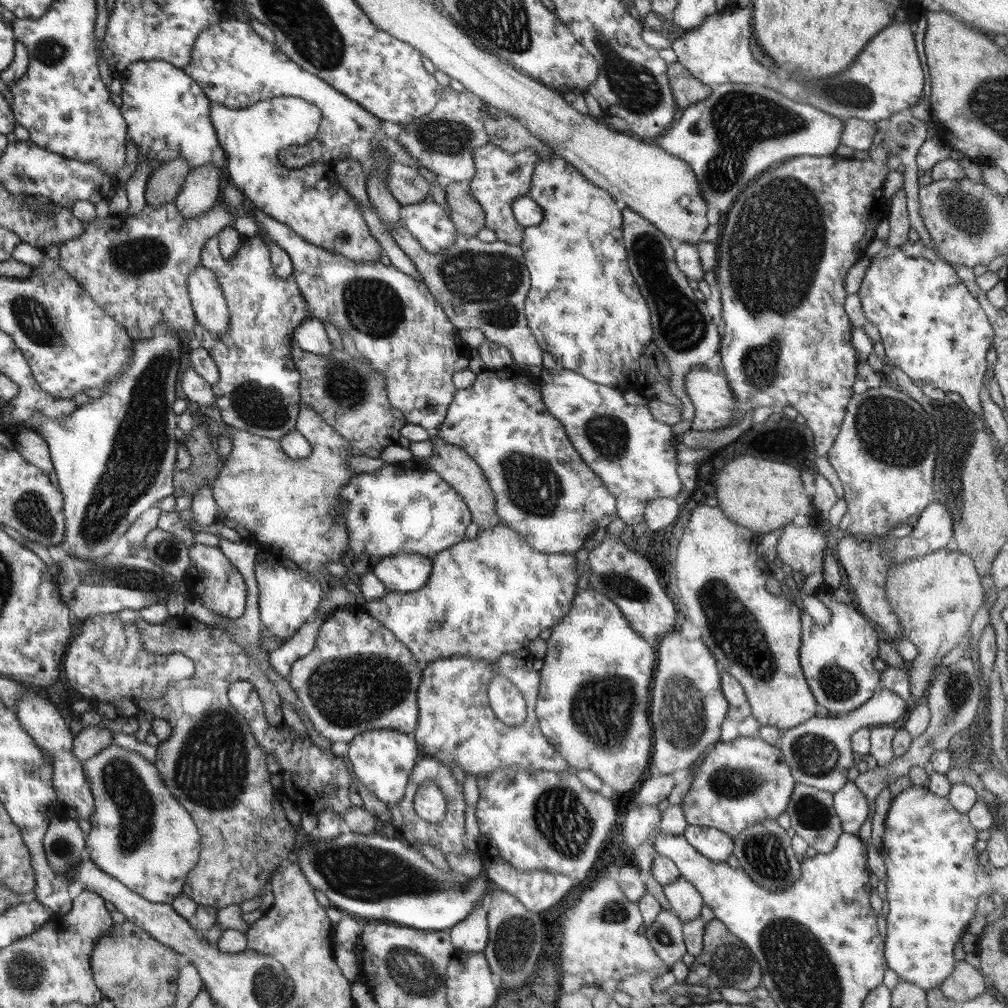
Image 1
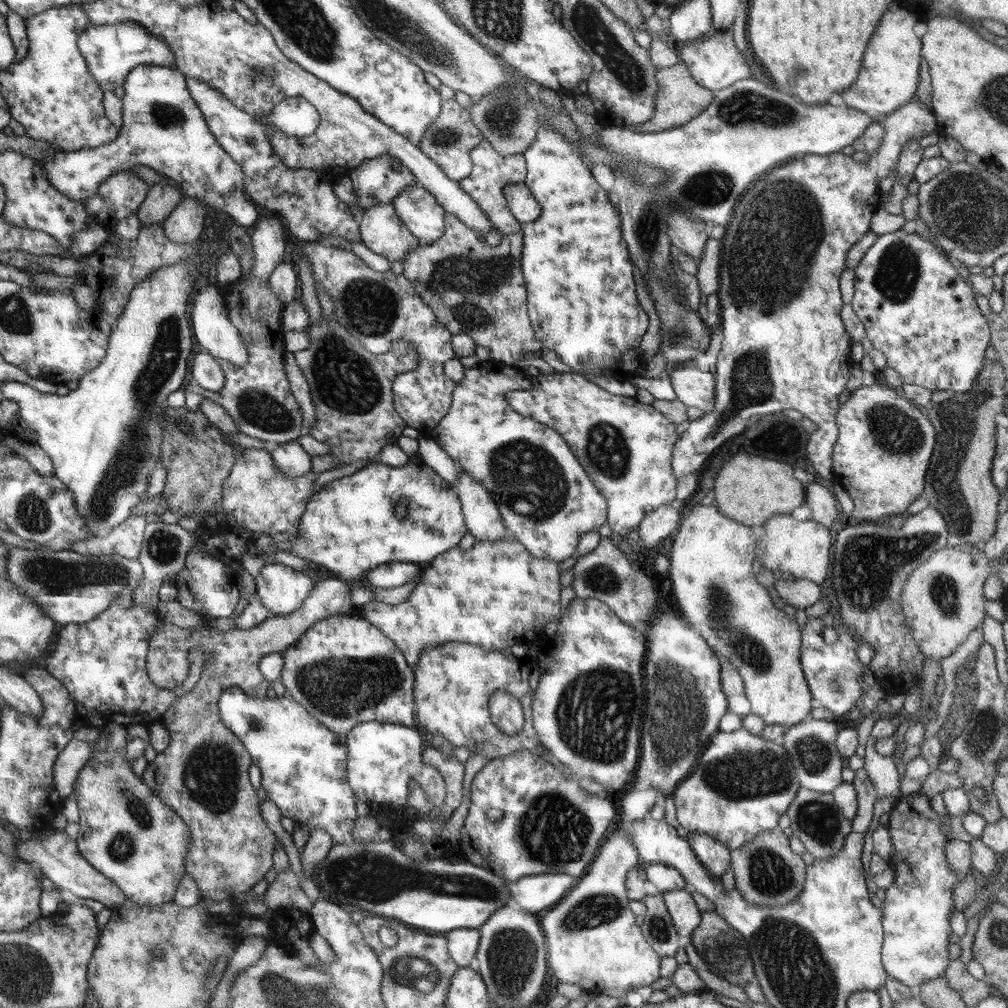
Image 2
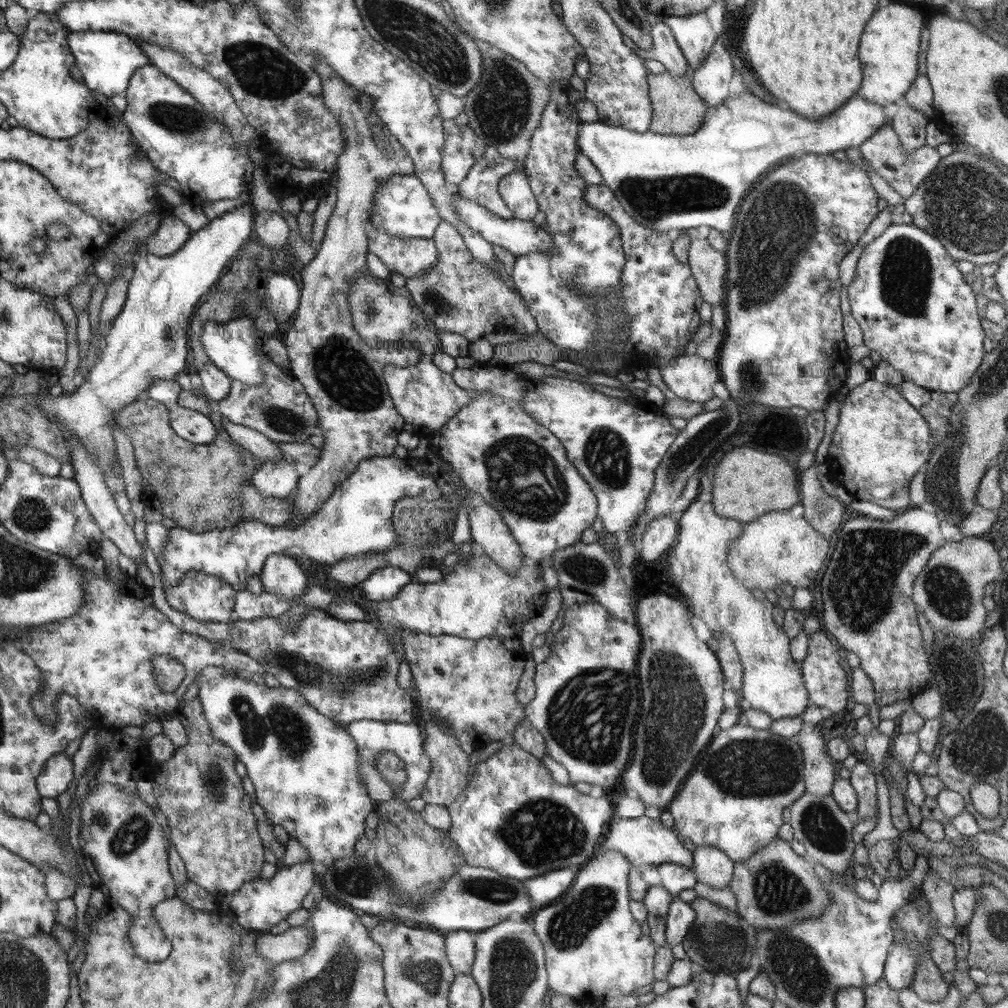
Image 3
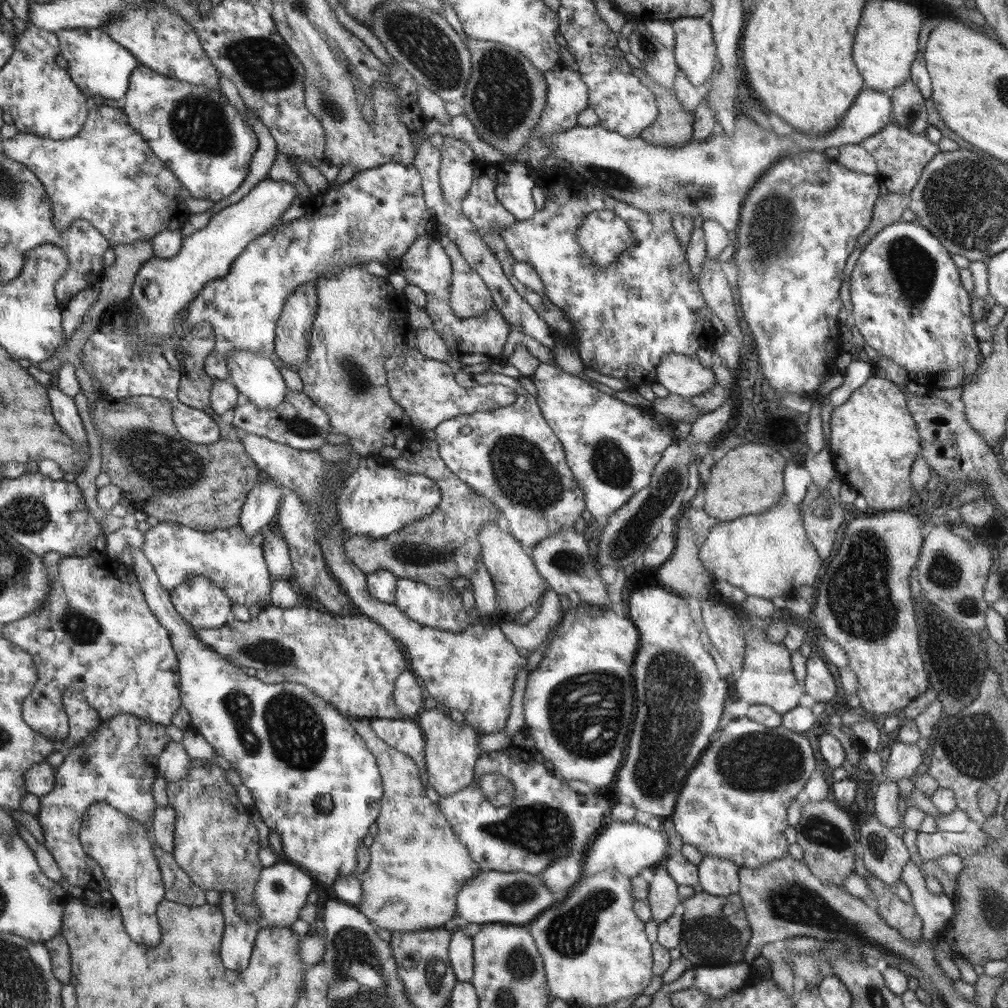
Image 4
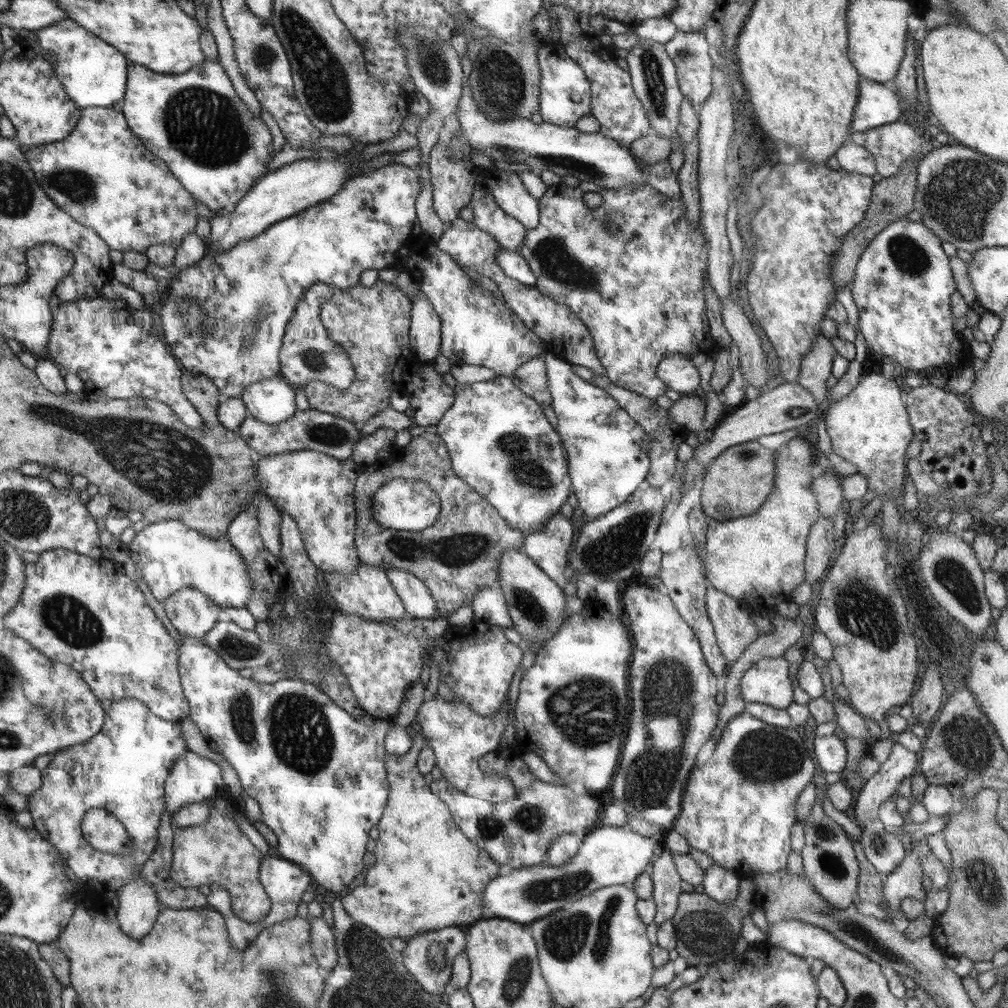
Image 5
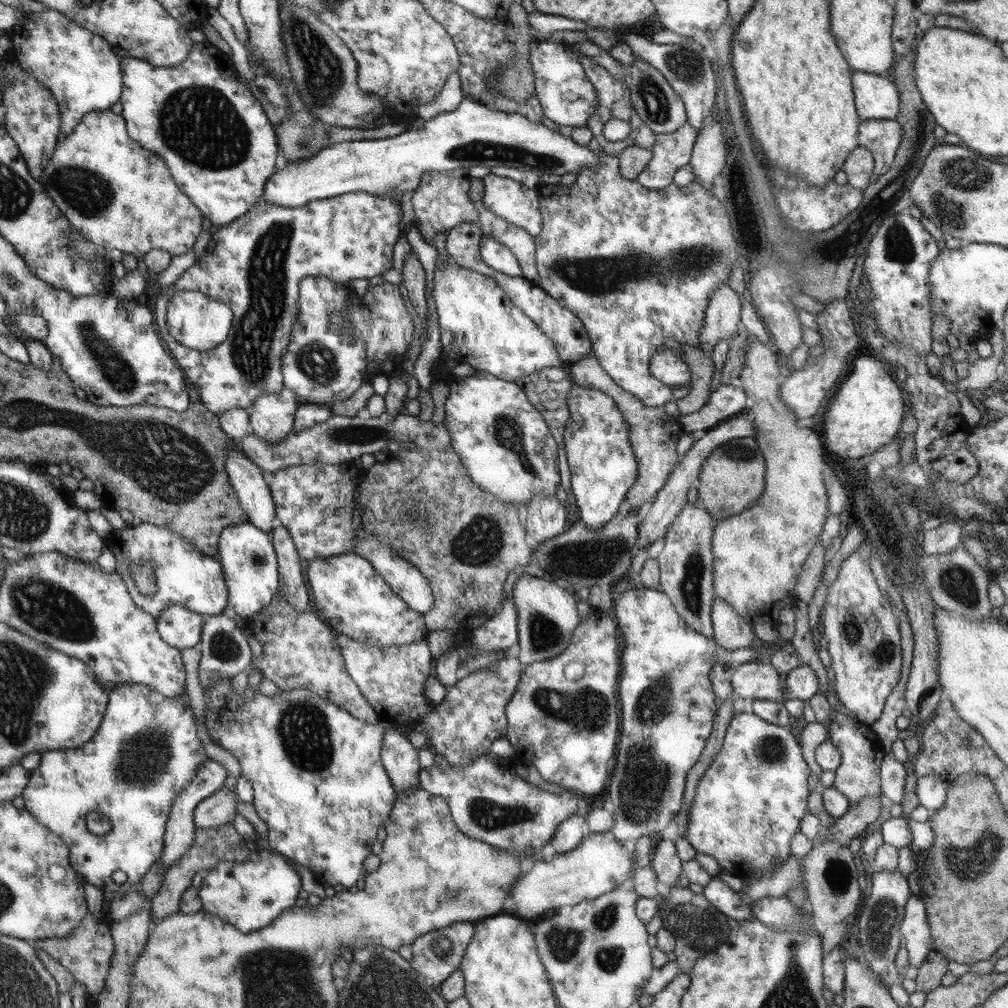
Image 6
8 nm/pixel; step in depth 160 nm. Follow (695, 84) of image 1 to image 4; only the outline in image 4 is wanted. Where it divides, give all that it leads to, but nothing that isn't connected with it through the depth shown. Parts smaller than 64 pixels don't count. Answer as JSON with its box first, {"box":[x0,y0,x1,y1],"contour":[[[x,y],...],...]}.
{"box":[635,68,695,147],"contour":[[[636,68],[635,76],[638,76],[641,84],[656,95],[658,108],[656,121],[645,128],[639,137],[650,145],[668,145],[668,147],[688,145],[694,136],[695,112],[684,111],[682,103],[676,97],[676,92],[654,83],[642,69]]]}

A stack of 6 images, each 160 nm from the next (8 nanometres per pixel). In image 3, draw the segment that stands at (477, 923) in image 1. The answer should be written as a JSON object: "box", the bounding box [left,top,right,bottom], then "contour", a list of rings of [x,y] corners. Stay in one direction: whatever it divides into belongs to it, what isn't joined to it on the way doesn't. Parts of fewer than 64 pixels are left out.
{"box":[445,931,475,974],"contour":[[[454,931],[445,938],[447,959],[457,974],[470,974],[475,959],[475,937],[470,931]]]}

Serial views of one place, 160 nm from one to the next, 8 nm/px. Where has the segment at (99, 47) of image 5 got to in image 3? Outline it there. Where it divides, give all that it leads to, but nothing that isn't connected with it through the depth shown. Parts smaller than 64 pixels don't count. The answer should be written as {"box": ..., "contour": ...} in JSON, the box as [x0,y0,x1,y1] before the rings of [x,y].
{"box":[67,31,151,98],"contour":[[[71,31],[67,43],[75,55],[75,66],[82,73],[88,89],[108,98],[120,95],[130,87],[131,78],[139,68],[151,64],[150,57],[143,52],[142,45],[134,37],[122,32]]]}

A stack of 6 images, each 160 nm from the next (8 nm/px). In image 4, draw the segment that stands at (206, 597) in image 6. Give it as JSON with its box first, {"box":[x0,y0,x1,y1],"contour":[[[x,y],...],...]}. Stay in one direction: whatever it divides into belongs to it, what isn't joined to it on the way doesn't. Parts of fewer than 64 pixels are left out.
{"box":[140,521,273,608],"contour":[[[164,521],[151,526],[143,535],[144,545],[140,549],[155,569],[160,585],[164,586],[168,593],[188,579],[204,576],[224,589],[224,593],[228,594],[235,604],[248,608],[258,603],[270,604],[273,578],[267,570],[265,529],[256,536],[248,536],[240,524],[229,529],[202,532],[187,525]]]}

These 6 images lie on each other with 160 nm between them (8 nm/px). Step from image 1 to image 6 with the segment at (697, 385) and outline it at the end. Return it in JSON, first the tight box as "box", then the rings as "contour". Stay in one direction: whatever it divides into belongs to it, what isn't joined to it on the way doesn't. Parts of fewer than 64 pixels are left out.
{"box":[649,345,691,386],"contour":[[[662,345],[656,348],[649,362],[652,376],[661,380],[668,386],[685,385],[691,380],[691,372],[688,364],[677,351]]]}

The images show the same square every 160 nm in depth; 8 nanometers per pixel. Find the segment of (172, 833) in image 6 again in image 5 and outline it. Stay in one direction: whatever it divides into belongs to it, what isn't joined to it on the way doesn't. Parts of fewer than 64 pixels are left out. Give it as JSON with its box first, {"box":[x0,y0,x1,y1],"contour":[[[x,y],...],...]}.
{"box":[166,751,226,816],"contour":[[[186,751],[172,767],[170,778],[166,780],[167,791],[167,807],[169,816],[173,816],[179,808],[185,804],[192,804],[193,802],[202,802],[207,798],[216,796],[216,793],[222,790],[226,785],[223,783],[223,769],[221,765],[216,764],[215,761],[202,757],[199,753]]]}

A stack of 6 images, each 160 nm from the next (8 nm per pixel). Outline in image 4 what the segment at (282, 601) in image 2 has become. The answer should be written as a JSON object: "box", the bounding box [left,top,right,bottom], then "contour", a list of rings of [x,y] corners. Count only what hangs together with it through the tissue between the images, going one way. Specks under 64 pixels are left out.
{"box":[264,526,295,581],"contour":[[[270,526],[265,529],[266,542],[264,550],[266,554],[267,570],[274,580],[290,581],[295,570],[292,569],[290,548],[278,530],[270,530]]]}

